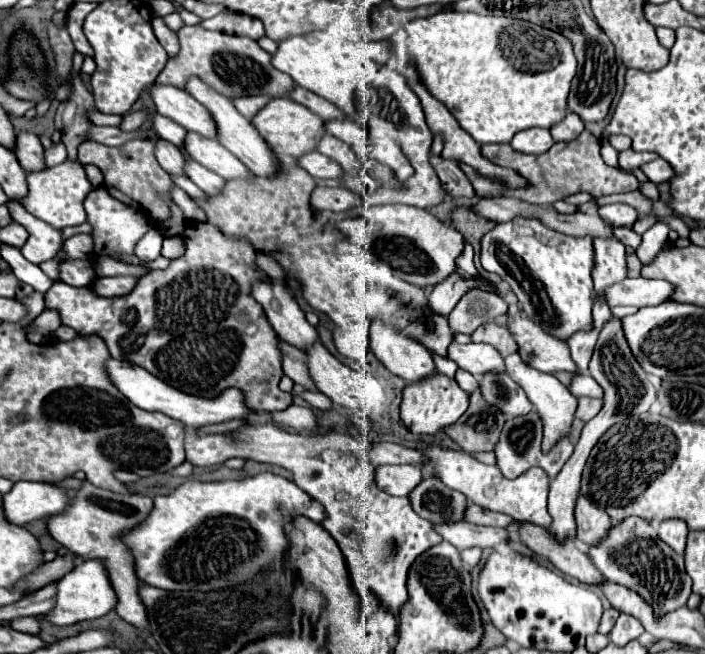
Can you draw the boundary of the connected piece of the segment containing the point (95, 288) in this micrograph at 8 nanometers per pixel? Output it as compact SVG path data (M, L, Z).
M135 275L131 277L97 277L91 283L91 291L99 297L121 297L121 295L129 295L135 285L137 285Z

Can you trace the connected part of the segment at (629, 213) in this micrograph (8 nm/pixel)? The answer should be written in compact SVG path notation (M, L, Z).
M611 203L599 207L599 217L611 225L633 227L633 223L637 221L637 211L627 203Z

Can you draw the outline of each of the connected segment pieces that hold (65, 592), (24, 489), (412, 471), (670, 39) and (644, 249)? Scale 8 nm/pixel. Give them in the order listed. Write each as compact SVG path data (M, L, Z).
M97 559L83 561L57 581L55 605L49 613L45 613L45 621L49 621L51 625L57 625L57 627L69 627L69 625L75 625L81 621L91 621L91 619L107 615L111 609L115 609L115 603L117 603L117 597L109 583L105 565L101 565L101 561L97 561Z
M17 481L9 493L3 495L5 521L25 525L35 519L45 519L69 507L67 491L49 483Z
M381 465L377 467L379 489L391 495L409 495L417 483L421 483L423 471L413 465Z
M657 27L657 37L659 37L659 43L667 49L673 47L675 43L675 31L673 29L667 29L667 27Z
M657 221L649 231L643 233L643 241L637 247L637 257L641 259L641 263L649 263L653 261L655 253L659 253L667 241L667 233L669 233L669 225Z

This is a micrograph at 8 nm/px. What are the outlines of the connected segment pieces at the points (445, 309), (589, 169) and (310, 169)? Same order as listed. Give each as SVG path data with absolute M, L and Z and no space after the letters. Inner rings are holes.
M457 271L453 275L449 275L445 281L441 281L441 285L435 285L431 293L427 293L427 301L431 311L439 313L439 315L447 315L463 297L463 293L467 293L469 289L485 289L489 293L497 293L501 295L503 291L497 287L497 283L487 281L483 277L469 277L463 271Z
M583 131L575 141L555 143L547 153L541 153L541 155L525 155L519 151L513 151L513 147L507 143L505 145L481 145L483 157L487 157L491 163L495 163L499 167L509 167L509 169L517 171L527 181L527 187L519 187L519 189L511 189L507 183L493 179L493 177L481 177L481 173L475 173L475 169L469 169L469 165L465 165L465 163L459 163L459 167L463 169L463 173L467 175L467 179L475 187L477 197L505 195L505 197L519 197L523 201L549 207L555 201L565 199L567 195L573 195L577 191L585 191L591 197L635 191L639 187L639 181L631 173L631 169L637 169L635 165L653 161L657 157L655 153L639 153L637 157L635 155L631 157L631 151L629 151L629 155L621 153L621 157L619 157L621 169L613 169L613 167L605 165L605 161L601 159L599 147L601 147L601 141L595 135L591 135L589 131Z
M317 151L305 153L299 159L299 165L307 173L311 173L311 177L315 177L315 179L337 179L343 175L343 169L335 161L331 161L329 157L325 157Z

